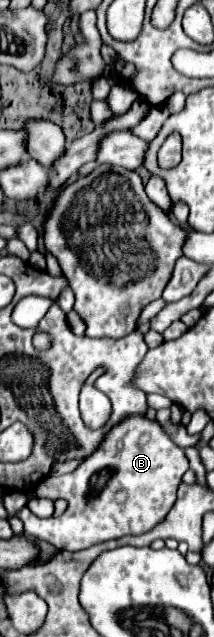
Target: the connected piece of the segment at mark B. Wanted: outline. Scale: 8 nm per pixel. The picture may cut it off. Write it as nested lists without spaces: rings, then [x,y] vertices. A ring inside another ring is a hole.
[[[128,416],[124,422],[116,424],[100,444],[100,448],[82,460],[82,464],[72,472],[64,476],[50,474],[38,484],[38,498],[64,498],[68,502],[68,508],[62,516],[52,518],[38,518],[28,508],[18,512],[18,518],[24,522],[24,530],[28,536],[50,542],[56,550],[84,550],[92,544],[100,544],[104,540],[122,538],[128,534],[144,534],[152,530],[164,516],[170,512],[172,504],[176,502],[176,490],[180,486],[180,480],[186,470],[190,468],[190,462],[180,446],[176,446],[170,436],[164,432],[164,428],[154,420],[148,420],[146,416]]]

